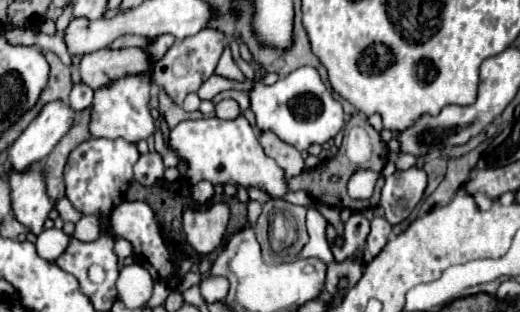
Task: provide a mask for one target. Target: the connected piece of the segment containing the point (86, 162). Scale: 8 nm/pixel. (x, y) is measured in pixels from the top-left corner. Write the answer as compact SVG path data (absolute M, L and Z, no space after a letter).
M90 138L82 142L68 158L64 168L66 180L66 196L82 214L110 214L120 202L124 202L124 194L132 182L132 166L138 162L140 154L134 144L124 142L122 138Z

